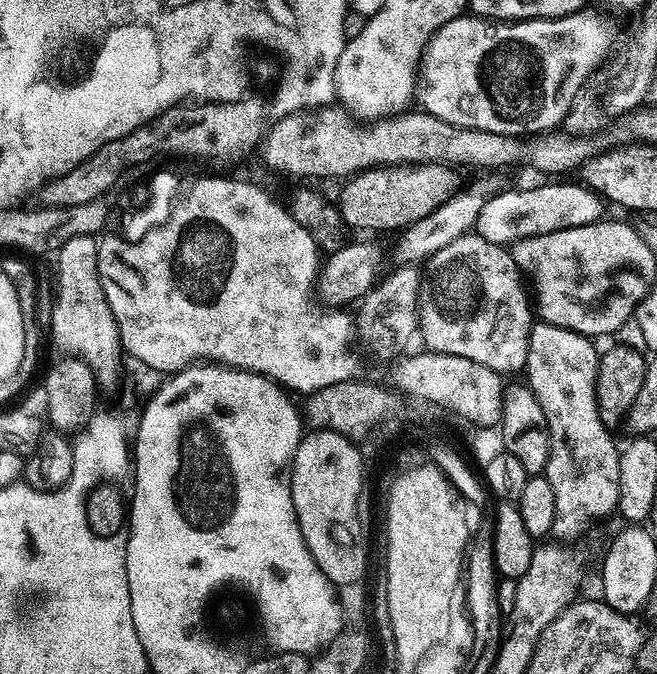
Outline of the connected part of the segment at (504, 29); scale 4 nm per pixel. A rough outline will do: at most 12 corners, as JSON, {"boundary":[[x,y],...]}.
{"boundary":[[456,16],[418,104],[496,134],[559,129],[612,24]]}

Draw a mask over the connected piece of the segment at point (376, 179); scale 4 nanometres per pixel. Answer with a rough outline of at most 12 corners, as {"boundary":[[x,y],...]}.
{"boundary":[[386,164],[340,192],[345,225],[403,230],[462,188],[450,164]]}

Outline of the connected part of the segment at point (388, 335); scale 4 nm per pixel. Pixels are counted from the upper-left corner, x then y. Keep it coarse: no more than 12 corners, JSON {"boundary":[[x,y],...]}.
{"boundary":[[397,267],[355,313],[358,342],[392,360],[418,332],[421,273]]}

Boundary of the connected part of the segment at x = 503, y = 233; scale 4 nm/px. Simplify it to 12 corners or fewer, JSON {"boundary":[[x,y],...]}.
{"boundary":[[580,184],[494,194],[475,235],[511,246],[590,226],[606,204]]}

